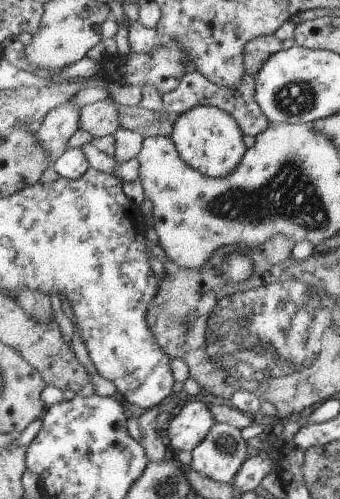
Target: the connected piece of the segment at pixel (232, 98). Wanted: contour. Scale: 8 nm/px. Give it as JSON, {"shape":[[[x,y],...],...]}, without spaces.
{"shape":[[[189,72],[182,78],[181,85],[176,90],[169,93],[162,94],[162,104],[164,104],[164,111],[173,115],[173,117],[184,112],[188,112],[190,108],[198,105],[212,105],[222,110],[229,111],[231,115],[237,120],[237,124],[245,131],[249,136],[256,136],[260,134],[267,126],[269,121],[266,116],[262,114],[260,106],[256,104],[254,98],[254,80],[255,77],[250,74],[246,74],[242,78],[238,88],[226,88],[224,86],[218,86],[214,82],[210,82],[208,78],[204,77],[200,72]]]}

